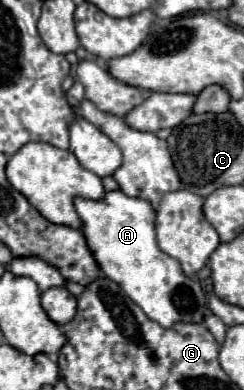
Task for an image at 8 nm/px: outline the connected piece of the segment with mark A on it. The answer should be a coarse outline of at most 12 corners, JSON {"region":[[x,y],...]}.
{"region":[[75,198],[107,278],[157,324],[207,298],[155,240],[149,200]]}

